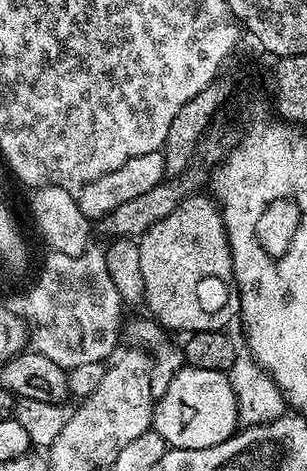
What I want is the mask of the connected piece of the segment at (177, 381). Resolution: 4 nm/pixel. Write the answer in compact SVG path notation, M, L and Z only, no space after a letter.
M185 364L170 381L166 392L155 399L151 429L155 430L162 440L173 450L186 448L214 448L214 444L222 444L231 434L237 433L240 426L238 416L238 400L234 396L234 388L230 384L227 373L210 368L194 368Z

